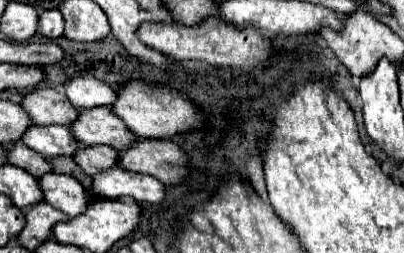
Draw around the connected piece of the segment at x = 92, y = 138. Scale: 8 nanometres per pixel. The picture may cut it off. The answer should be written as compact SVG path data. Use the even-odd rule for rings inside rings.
M96 106L90 110L78 112L78 118L70 124L70 132L84 146L108 144L108 146L118 148L120 144L118 150L126 150L130 142L136 138L126 128L126 124L110 112L108 106ZM114 128L120 134L120 142L114 142Z

